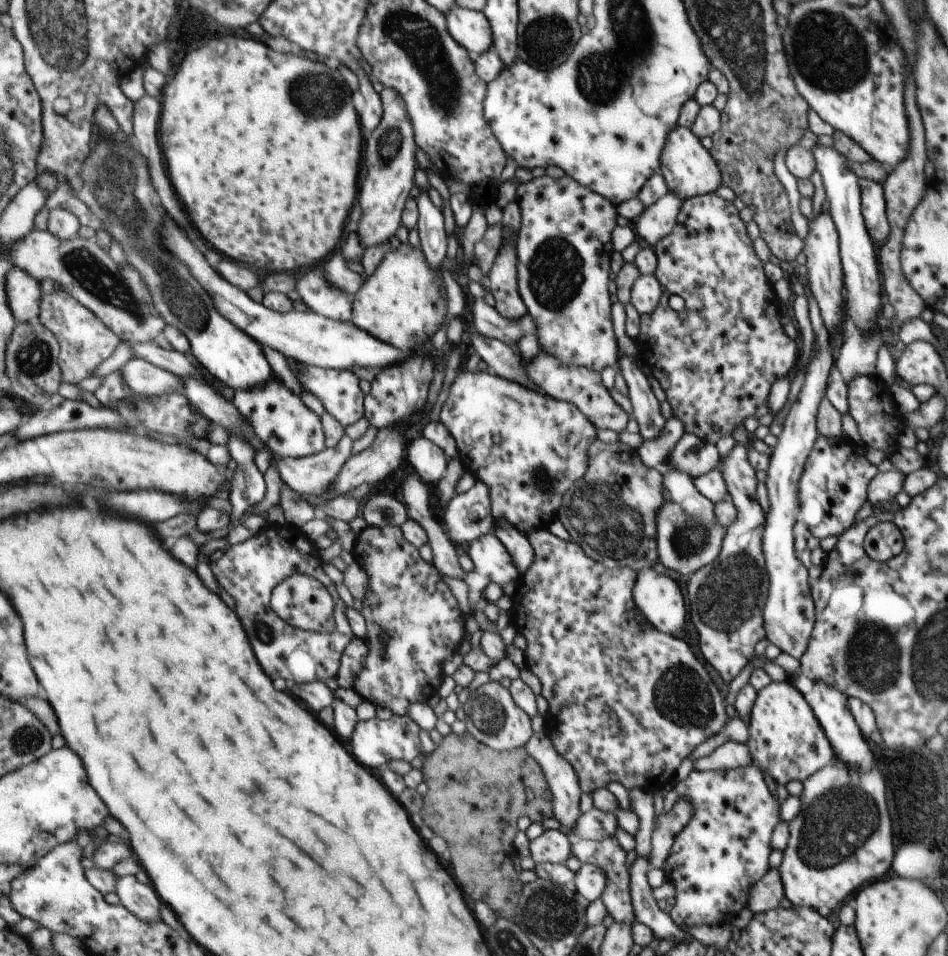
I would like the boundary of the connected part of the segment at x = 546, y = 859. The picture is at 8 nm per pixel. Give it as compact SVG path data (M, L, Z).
M544 830L543 833L529 841L529 856L535 865L544 863L565 863L569 858L569 840L559 830Z

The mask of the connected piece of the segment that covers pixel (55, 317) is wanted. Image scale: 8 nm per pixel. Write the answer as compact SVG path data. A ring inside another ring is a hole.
M58 288L42 298L40 323L55 334L61 345L59 365L63 372L65 383L81 384L85 378L93 377L99 366L114 356L122 339L114 334L98 316L84 306L69 292Z

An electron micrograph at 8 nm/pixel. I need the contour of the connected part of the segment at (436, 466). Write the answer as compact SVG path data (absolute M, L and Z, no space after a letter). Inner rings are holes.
M427 438L411 440L406 451L404 459L413 469L415 476L427 486L435 484L443 475L443 470L446 470L446 456L435 444L427 441Z

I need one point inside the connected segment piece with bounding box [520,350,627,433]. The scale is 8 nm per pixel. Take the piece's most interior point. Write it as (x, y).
(580, 386)

